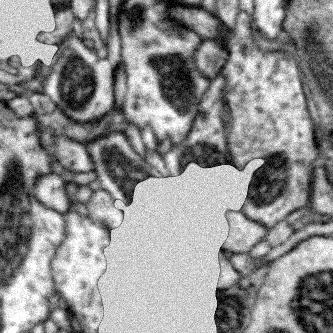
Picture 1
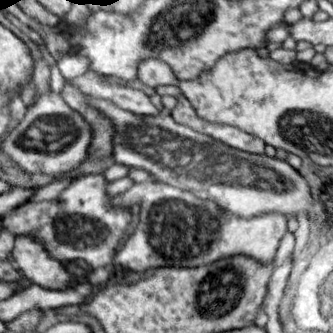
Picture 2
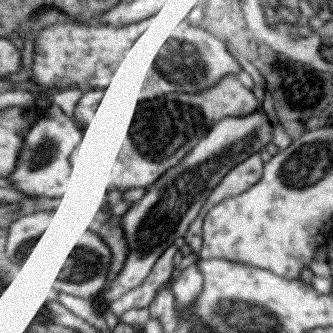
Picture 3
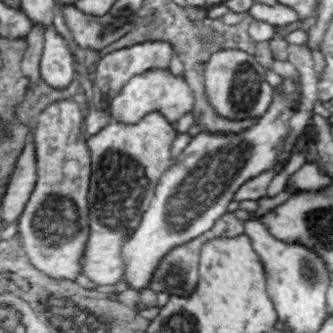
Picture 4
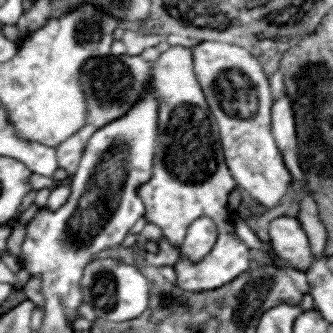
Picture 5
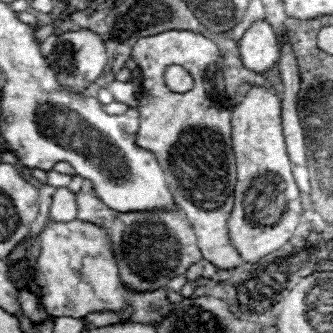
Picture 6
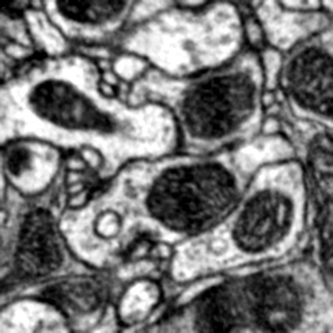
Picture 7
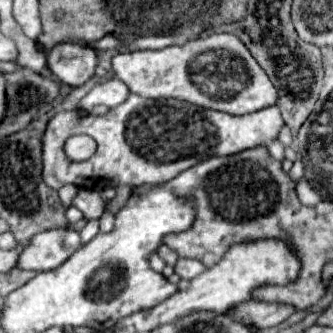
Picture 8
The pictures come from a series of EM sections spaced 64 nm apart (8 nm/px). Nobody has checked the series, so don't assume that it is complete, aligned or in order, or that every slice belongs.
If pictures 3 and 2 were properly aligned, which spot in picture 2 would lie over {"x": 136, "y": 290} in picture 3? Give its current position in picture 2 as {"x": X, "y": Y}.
{"x": 93, "y": 88}

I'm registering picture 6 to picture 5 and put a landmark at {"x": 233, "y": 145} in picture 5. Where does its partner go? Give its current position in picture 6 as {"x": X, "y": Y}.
{"x": 243, "y": 147}

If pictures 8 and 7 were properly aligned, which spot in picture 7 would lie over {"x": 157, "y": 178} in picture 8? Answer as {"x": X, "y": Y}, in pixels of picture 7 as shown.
{"x": 154, "y": 162}

